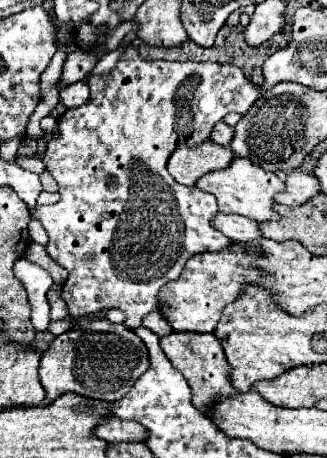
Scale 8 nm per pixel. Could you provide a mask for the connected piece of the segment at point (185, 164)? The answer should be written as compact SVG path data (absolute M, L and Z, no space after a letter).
M209 141L201 147L177 147L175 155L167 163L167 169L177 183L195 185L205 173L227 169L233 159L235 153L229 147Z

